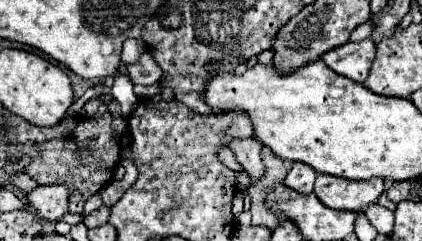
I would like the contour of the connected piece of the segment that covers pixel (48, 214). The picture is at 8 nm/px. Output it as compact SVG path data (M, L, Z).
M44 184L28 194L28 208L42 220L56 222L68 212L70 190L64 184Z

